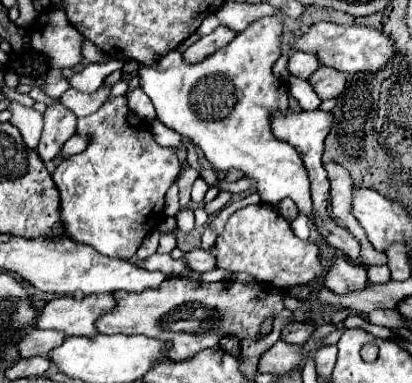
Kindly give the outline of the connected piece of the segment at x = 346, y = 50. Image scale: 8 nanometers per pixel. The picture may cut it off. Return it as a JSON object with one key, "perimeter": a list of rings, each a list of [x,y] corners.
{"perimeter":[[[314,23],[302,37],[292,43],[294,51],[316,53],[320,65],[332,67],[344,73],[358,73],[358,71],[378,71],[388,65],[390,57],[394,55],[394,41],[380,33],[378,29],[368,27],[344,27],[336,23]]]}

